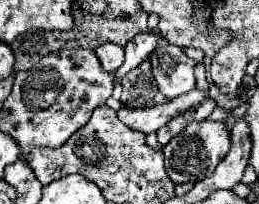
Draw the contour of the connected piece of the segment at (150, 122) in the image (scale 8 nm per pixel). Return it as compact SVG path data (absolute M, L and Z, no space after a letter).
M194 88L192 92L170 100L162 106L152 106L152 108L138 108L138 110L130 110L130 108L120 108L116 114L118 118L132 130L142 132L142 134L150 134L150 132L158 132L162 126L166 126L172 118L180 116L182 112L190 110L194 104L200 104L204 100L204 92Z

